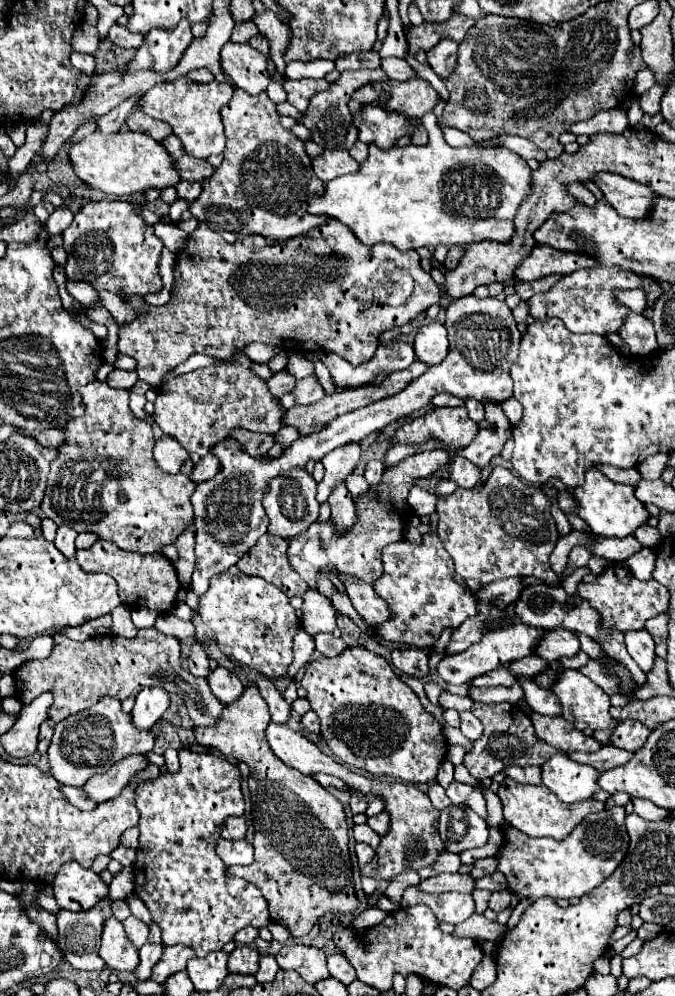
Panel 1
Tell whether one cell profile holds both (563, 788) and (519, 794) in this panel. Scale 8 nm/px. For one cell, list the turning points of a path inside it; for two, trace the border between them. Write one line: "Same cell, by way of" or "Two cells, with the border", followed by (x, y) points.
Two cells, with the border (542, 784), (545, 784), (563, 803), (573, 804), (593, 798)

